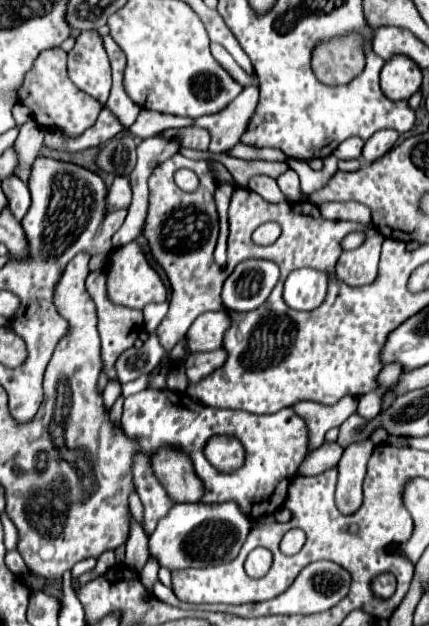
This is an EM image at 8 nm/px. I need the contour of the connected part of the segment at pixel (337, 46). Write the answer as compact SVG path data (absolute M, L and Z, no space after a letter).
M354 36L346 42L328 42L314 50L312 70L324 84L348 84L364 68L364 54Z

